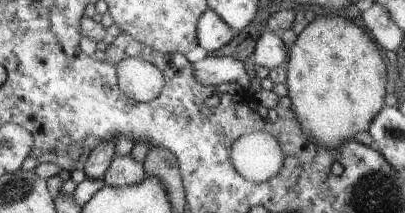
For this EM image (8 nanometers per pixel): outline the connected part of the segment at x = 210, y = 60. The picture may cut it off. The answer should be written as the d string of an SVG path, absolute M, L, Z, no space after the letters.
M205 57L192 64L195 78L205 86L219 86L223 82L238 82L243 91L251 90L244 60L236 57Z

